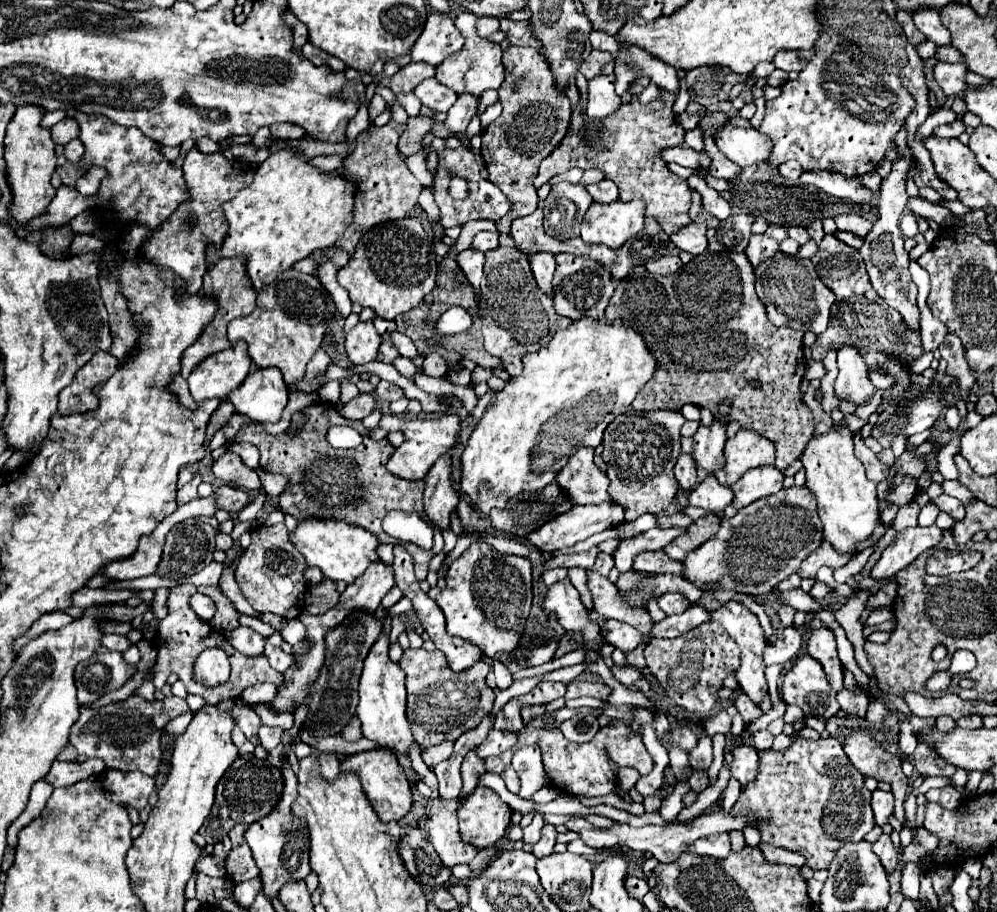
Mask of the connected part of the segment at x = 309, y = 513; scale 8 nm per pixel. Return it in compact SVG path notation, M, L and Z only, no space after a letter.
M319 403L319 405L307 407L305 413L307 413L307 429L303 429L303 433L299 433L299 437L287 437L287 433L269 435L259 423L243 425L241 431L233 437L233 443L249 441L249 443L253 443L253 445L259 447L259 451L261 451L261 467L267 473L271 473L271 475L279 473L279 475L285 475L289 479L289 485L279 495L279 507L281 507L283 513L293 515L299 523L307 521L309 517L313 517L313 519L339 519L339 521L347 521L347 523L359 525L359 527L375 533L381 543L391 543L391 545L395 543L395 539L389 537L381 529L381 521L383 521L383 517L385 517L387 511L391 511L391 509L413 511L413 513L419 513L427 521L427 517L423 513L425 481L407 481L407 479L401 479L401 477L391 477L391 473L387 469L383 469L383 457L391 457L391 453L395 451L395 447L387 439L371 441L367 437L369 431L363 427L361 421L357 421L357 423L351 423L351 425L355 425L355 429L363 435L363 443L359 447L347 449L347 451L333 449L327 443L327 439L325 439L329 427L331 425L345 425L347 423L345 419L339 417L339 413L335 411L335 405L331 405L331 403Z

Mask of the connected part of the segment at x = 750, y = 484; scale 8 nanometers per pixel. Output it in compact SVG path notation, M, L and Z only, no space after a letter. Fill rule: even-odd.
M763 467L763 469L749 469L735 485L735 499L733 507L741 509L749 503L773 495L783 485L783 473L777 467Z

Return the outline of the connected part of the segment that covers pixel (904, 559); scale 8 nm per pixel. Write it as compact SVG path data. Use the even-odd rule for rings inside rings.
M917 525L913 529L905 529L903 533L897 533L893 543L885 547L881 559L873 565L871 577L875 579L895 577L895 573L899 573L903 567L913 563L921 553L937 547L939 541L943 539L943 533L945 529L939 529L937 525L931 527Z

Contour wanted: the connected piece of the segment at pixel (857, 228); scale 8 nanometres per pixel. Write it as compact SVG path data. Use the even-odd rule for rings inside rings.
M841 213L835 217L835 223L837 223L837 229L851 231L859 237L865 237L871 231L871 221L857 215L857 213Z

